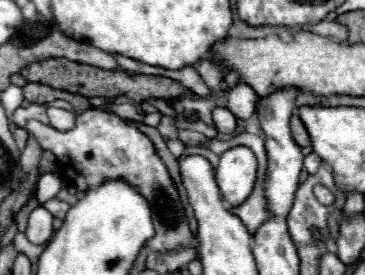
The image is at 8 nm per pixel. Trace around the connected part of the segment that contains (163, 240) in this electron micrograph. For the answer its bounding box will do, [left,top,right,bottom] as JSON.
[33,108,193,252]

